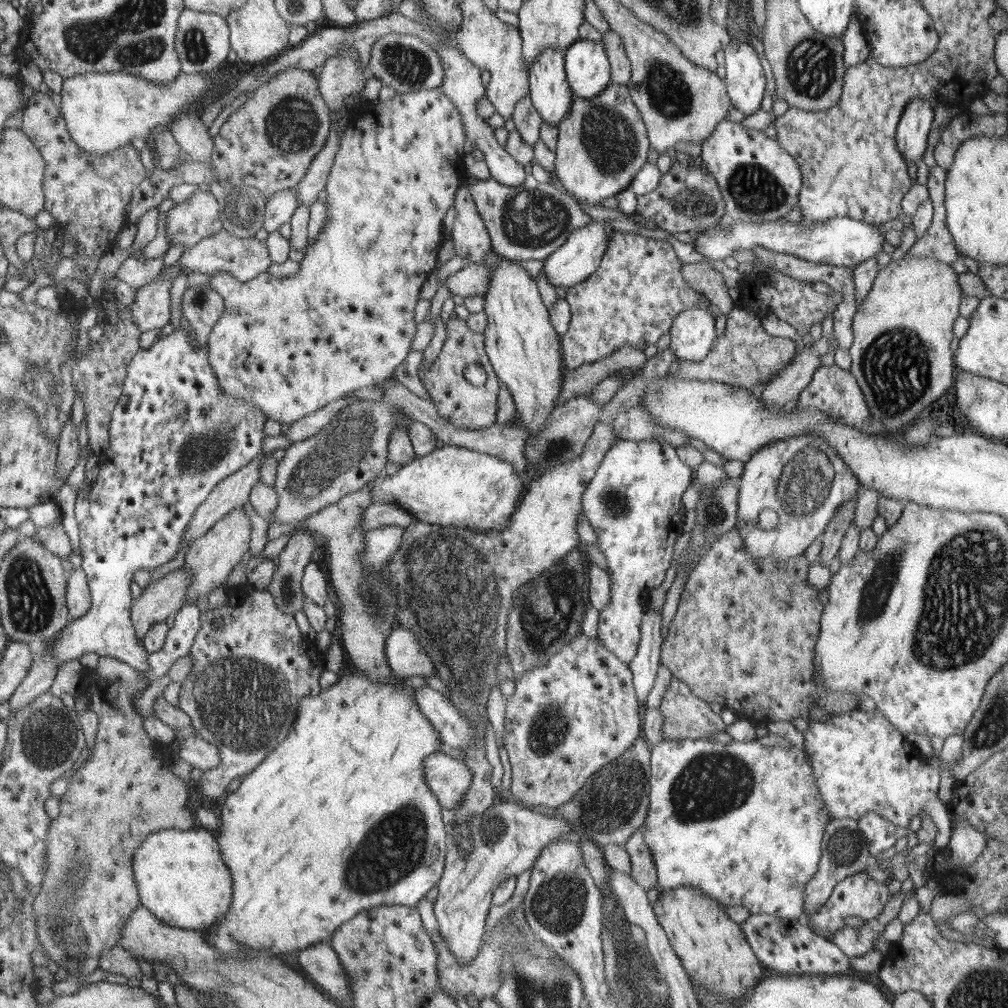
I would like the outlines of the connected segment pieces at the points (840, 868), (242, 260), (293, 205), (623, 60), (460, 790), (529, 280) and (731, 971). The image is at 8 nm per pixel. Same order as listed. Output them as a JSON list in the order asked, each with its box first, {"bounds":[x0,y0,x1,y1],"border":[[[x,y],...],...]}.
[{"bounds":[799,820,879,922],"border":[[[837,820],[830,822],[825,830],[822,840],[822,857],[819,862],[818,870],[814,877],[804,887],[804,914],[799,920],[807,922],[809,916],[822,904],[825,903],[834,888],[848,876],[862,873],[867,868],[879,865],[874,855],[869,852],[869,845],[865,835],[858,828],[858,820]]]},{"bounds":[154,229,270,282],"border":[[[222,229],[220,232],[202,239],[198,244],[186,248],[182,253],[180,260],[170,267],[162,268],[161,273],[154,281],[160,279],[170,279],[172,282],[178,276],[179,266],[184,265],[186,272],[200,272],[212,275],[216,272],[227,272],[234,278],[239,279],[240,282],[246,282],[256,278],[266,272],[270,264],[270,254],[267,249],[266,240],[258,240],[256,237],[238,238],[231,235],[226,229]]]},{"bounds":[263,187,298,234],"border":[[[296,187],[284,189],[275,192],[266,201],[263,227],[268,234],[278,231],[282,224],[291,221],[291,216],[298,208],[297,192]]]},{"bounds":[603,30,631,85],"border":[[[609,30],[603,33],[606,54],[611,64],[611,83],[626,85],[631,77],[631,62],[627,57],[622,39],[616,32]]]},{"bounds":[424,752,473,809],"border":[[[434,752],[425,758],[424,768],[425,781],[444,809],[456,809],[473,782],[469,766],[448,754]]]},{"bounds":[445,249,565,434],"border":[[[493,249],[482,263],[468,263],[451,274],[445,284],[452,294],[467,297],[479,295],[485,300],[488,320],[486,341],[488,359],[499,381],[506,385],[518,411],[519,420],[529,432],[539,434],[547,425],[563,389],[565,372],[560,336],[554,331],[549,310],[546,308],[536,285],[544,260],[512,260],[499,256]]]},{"bounds":[653,886,762,1005],"border":[[[680,886],[676,890],[663,891],[653,905],[653,911],[660,926],[669,938],[674,954],[680,958],[682,966],[689,974],[694,988],[704,985],[713,993],[727,996],[735,1005],[741,1003],[741,998],[762,978],[762,967],[758,958],[752,952],[744,931],[739,923],[734,922],[723,909],[718,900],[708,898],[700,888]]]}]

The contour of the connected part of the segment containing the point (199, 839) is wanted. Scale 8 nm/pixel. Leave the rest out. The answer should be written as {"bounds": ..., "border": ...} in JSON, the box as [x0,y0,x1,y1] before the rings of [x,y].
{"bounds":[132,826,232,930],"border":[[[202,826],[192,830],[165,829],[148,834],[144,844],[132,857],[132,867],[135,870],[134,878],[136,890],[140,895],[140,905],[148,907],[148,910],[168,926],[186,930],[207,930],[231,908],[232,877],[228,872],[229,868],[220,854],[219,840]]]}

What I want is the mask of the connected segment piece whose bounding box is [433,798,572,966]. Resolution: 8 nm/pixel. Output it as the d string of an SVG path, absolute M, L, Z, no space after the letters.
M514 798L492 803L483 814L474 815L468 827L472 831L472 854L464 856L458 844L451 841L447 868L433 902L439 933L460 966L472 964L480 954L488 910L498 887L508 878L530 870L546 847L572 832L572 824L562 815L556 815L555 810L532 808Z

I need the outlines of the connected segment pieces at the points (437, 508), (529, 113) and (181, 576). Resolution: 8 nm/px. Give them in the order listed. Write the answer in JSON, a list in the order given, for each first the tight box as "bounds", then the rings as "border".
[{"bounds":[373,445,524,531],"border":[[[444,445],[430,454],[415,457],[402,466],[394,476],[385,472],[373,481],[373,502],[390,501],[399,504],[420,522],[431,525],[477,529],[480,531],[504,530],[521,503],[524,486],[510,461],[499,456],[454,445]]]},{"bounds":[512,95,543,146],"border":[[[529,95],[521,98],[516,103],[512,120],[518,134],[520,134],[521,140],[524,140],[526,145],[534,146],[540,137],[543,118],[536,108],[534,108]]]},{"bounds":[131,569,193,642],"border":[[[174,569],[158,580],[151,580],[140,597],[131,604],[131,622],[134,624],[137,637],[143,642],[146,632],[154,623],[165,622],[169,616],[178,613],[185,604],[185,598],[192,584],[193,576],[186,569]]]}]

